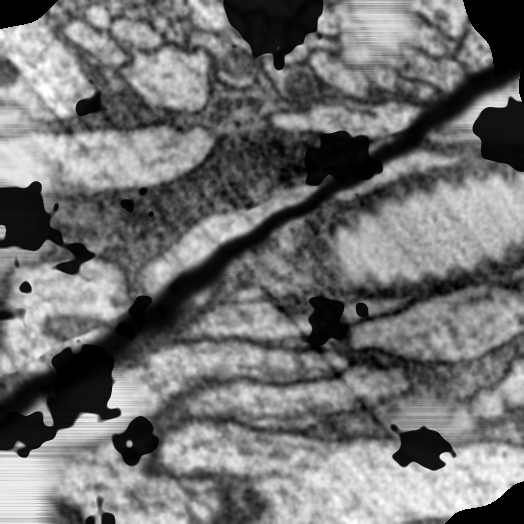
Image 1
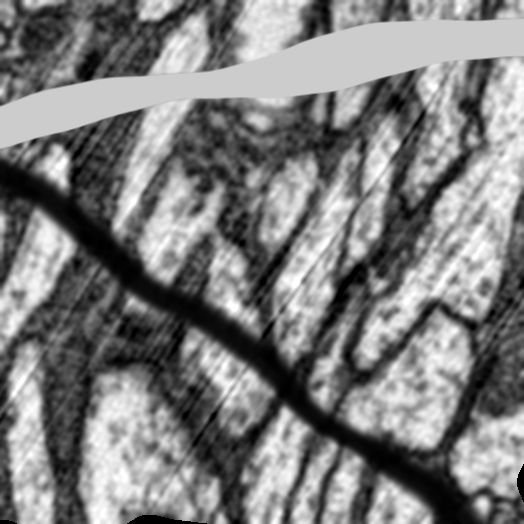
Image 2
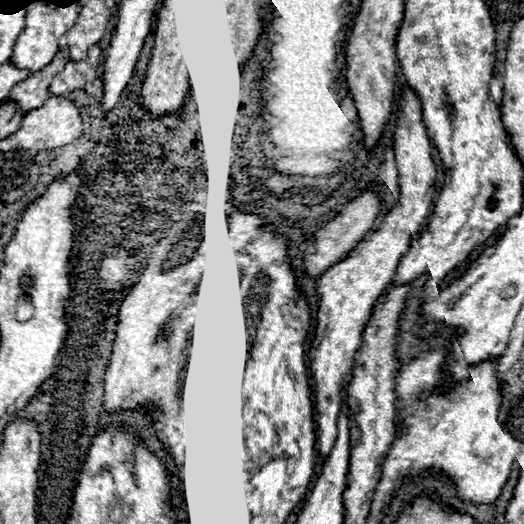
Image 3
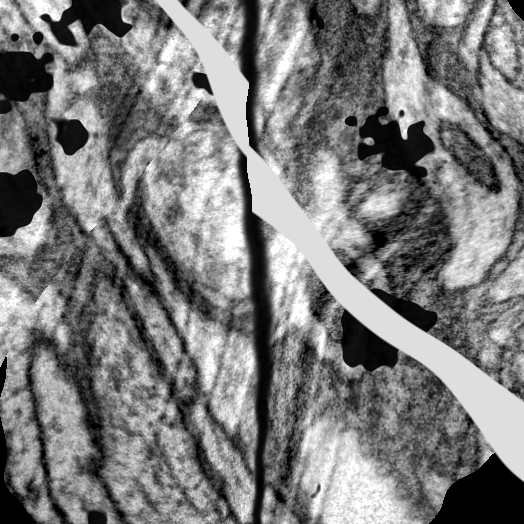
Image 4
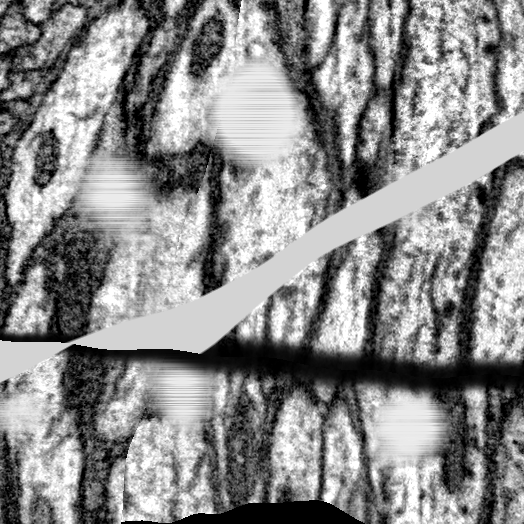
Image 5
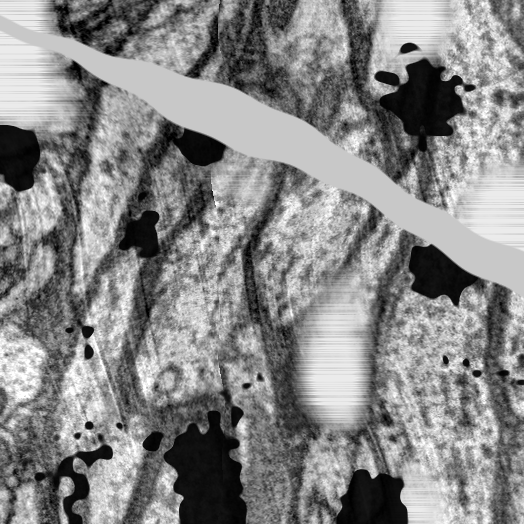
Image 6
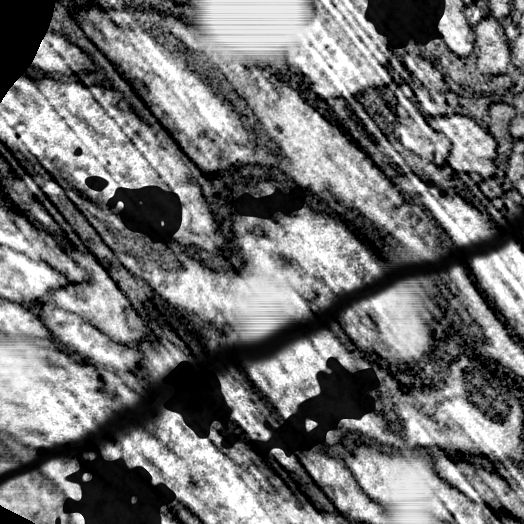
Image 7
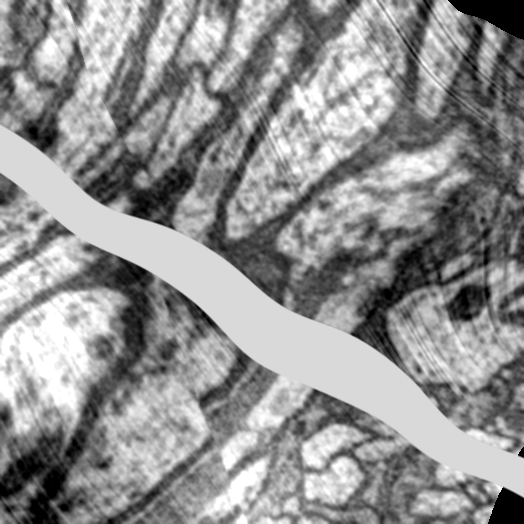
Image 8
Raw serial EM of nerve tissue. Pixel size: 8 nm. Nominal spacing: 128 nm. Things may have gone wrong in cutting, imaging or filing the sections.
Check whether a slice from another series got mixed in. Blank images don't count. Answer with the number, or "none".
none

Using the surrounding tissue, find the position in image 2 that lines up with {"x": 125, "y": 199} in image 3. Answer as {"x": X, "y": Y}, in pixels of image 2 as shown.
{"x": 145, "y": 55}

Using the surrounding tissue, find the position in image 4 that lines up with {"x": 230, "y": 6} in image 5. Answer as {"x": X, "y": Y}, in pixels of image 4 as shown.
{"x": 341, "y": 412}

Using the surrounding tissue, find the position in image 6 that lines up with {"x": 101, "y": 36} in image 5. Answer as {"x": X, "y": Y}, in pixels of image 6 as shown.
{"x": 151, "y": 53}

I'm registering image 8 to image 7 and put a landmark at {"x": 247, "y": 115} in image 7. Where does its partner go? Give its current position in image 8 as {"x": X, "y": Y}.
{"x": 375, "y": 241}

